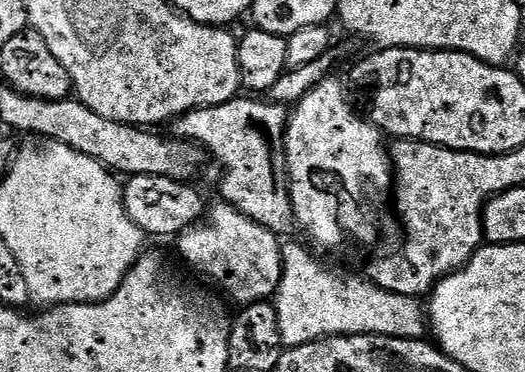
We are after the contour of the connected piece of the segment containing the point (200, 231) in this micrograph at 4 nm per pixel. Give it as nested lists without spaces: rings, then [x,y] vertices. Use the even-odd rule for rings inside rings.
[[[220,201],[212,211],[210,208],[202,221],[178,236],[177,243],[184,261],[205,278],[212,279],[225,294],[232,295],[239,305],[270,300],[279,289],[283,276],[280,236],[245,217],[245,213],[226,201]]]

